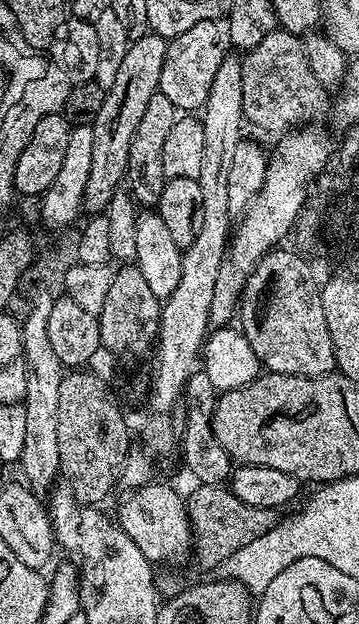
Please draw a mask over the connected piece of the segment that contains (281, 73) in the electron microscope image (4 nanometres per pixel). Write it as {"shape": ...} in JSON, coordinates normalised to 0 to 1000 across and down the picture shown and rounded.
{"shape":[[[769,46],[727,72],[685,83],[674,98],[677,189],[696,202],[702,197],[733,210],[799,213],[852,191],[889,191],[897,184],[903,189],[914,183],[916,147],[872,120],[836,58]]]}

